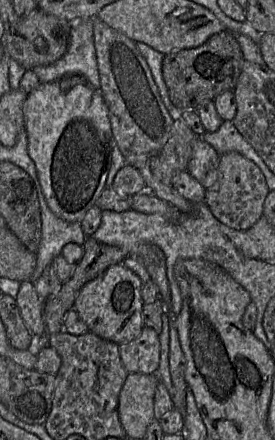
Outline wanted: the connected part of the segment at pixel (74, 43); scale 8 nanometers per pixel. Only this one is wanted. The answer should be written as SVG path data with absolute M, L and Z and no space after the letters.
M93 19L72 24L67 52L56 62L33 68L40 83L49 83L68 75L83 76L100 89L100 75L94 44Z

